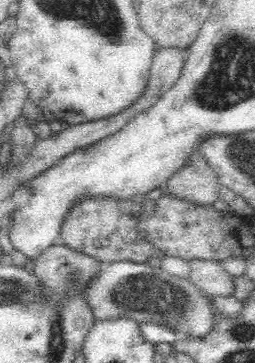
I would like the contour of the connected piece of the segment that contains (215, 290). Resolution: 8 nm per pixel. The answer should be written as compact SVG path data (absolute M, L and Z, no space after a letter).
M190 260L192 269L189 279L212 297L229 297L236 293L236 281L218 261Z

